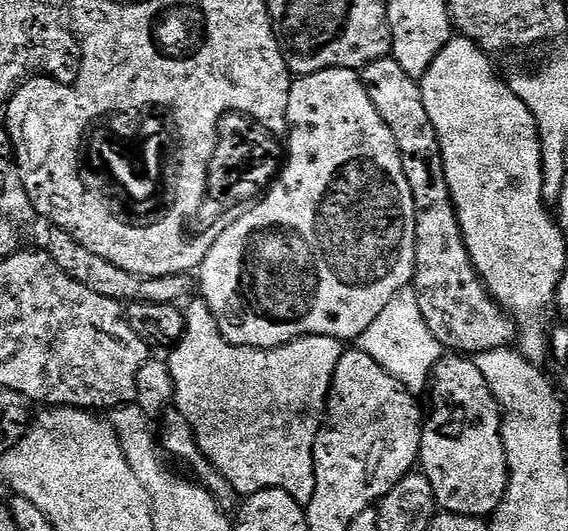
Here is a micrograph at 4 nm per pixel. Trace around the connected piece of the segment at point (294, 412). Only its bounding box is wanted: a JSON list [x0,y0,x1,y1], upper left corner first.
[167,298,345,506]

